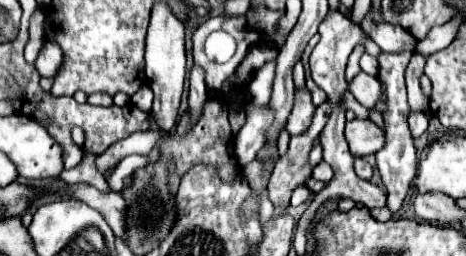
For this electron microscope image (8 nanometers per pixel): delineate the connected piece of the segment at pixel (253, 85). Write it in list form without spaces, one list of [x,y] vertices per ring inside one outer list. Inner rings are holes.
[[[266,63],[258,75],[250,81],[248,85],[248,95],[250,95],[250,103],[256,107],[266,107],[270,101],[270,87],[274,81],[274,63]]]

